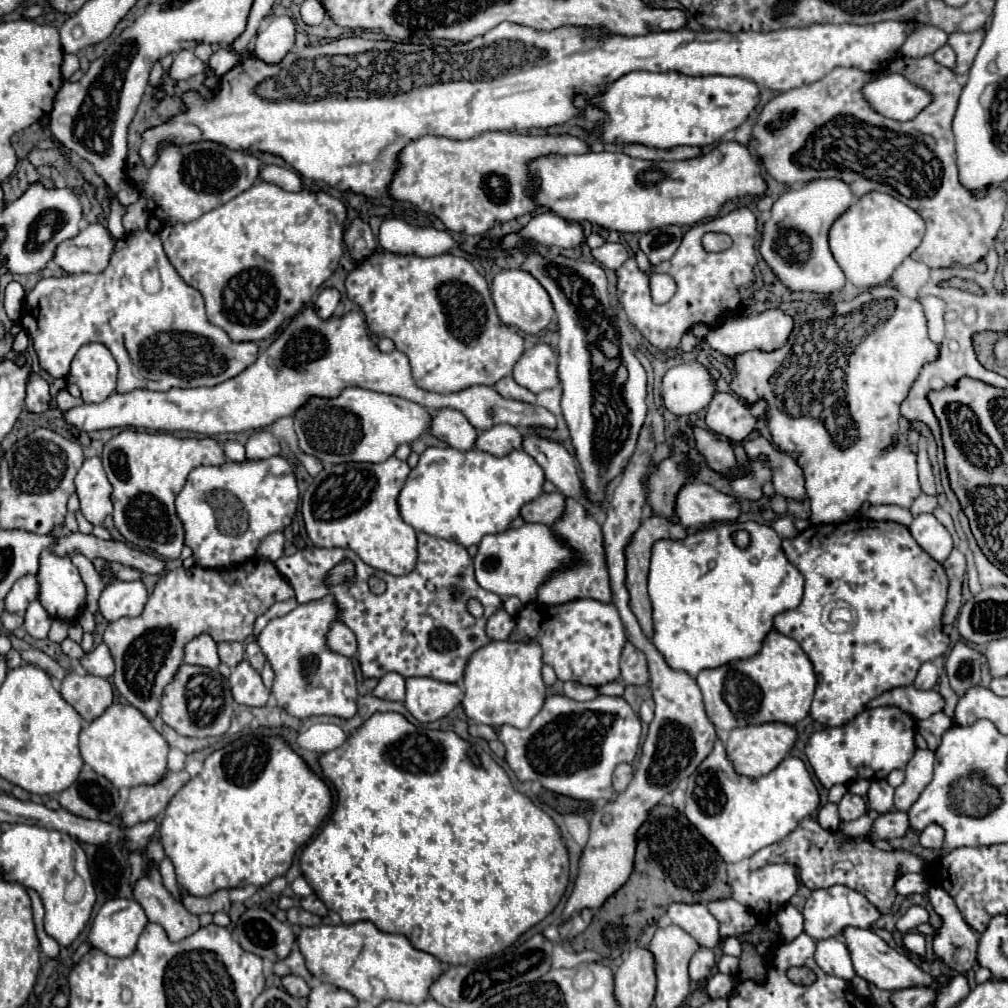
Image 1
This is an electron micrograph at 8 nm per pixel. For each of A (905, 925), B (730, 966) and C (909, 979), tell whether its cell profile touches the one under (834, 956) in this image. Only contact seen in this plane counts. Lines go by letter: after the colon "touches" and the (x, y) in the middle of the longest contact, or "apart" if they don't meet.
A: apart
B: apart
C: touches (849, 955)

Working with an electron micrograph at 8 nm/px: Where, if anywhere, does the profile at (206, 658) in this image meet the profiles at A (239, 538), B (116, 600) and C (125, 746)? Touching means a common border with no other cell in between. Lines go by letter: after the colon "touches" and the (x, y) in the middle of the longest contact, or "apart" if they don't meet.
A: apart
B: apart
C: apart

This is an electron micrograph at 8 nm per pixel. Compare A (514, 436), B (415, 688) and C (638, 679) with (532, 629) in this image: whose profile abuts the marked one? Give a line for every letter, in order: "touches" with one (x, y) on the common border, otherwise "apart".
A: apart
B: apart
C: touches (619, 660)

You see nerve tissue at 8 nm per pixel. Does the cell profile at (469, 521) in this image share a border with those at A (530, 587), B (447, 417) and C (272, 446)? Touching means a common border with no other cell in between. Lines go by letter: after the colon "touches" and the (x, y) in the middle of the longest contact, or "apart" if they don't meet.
A: touches (492, 533)
B: touches (459, 449)
C: apart

